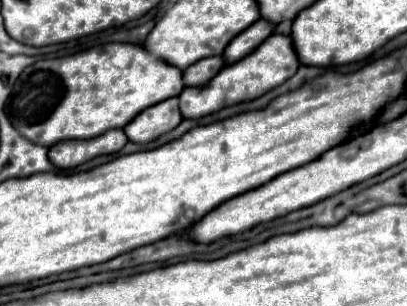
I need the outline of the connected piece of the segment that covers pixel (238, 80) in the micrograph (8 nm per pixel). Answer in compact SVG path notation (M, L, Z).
M270 35L256 51L246 55L244 59L232 63L232 67L224 67L212 81L208 81L208 87L186 87L180 93L180 113L184 119L200 119L206 115L212 115L224 107L232 107L244 101L252 101L262 97L264 93L272 91L274 87L282 85L286 79L290 79L298 71L300 63L296 59L296 53L292 51L290 37L286 35Z

